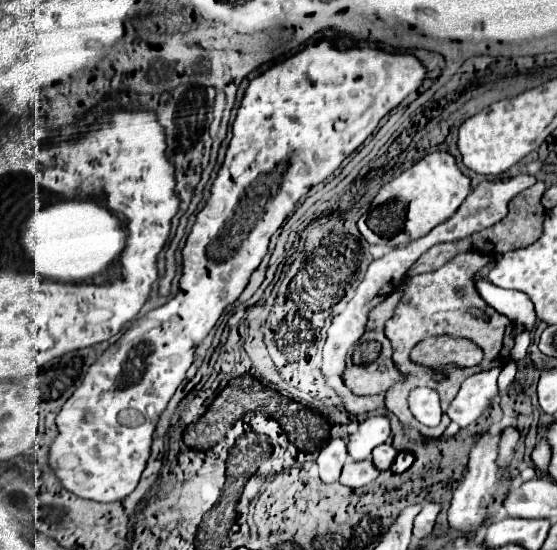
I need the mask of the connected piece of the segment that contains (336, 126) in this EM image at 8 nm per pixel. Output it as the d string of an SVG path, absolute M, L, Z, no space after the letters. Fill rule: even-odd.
M325 42L307 46L303 52L277 62L249 82L231 126L233 138L217 178L213 180L211 196L197 214L185 246L181 248L183 272L179 278L179 292L167 304L133 322L133 326L103 352L57 416L59 436L51 446L49 464L69 492L97 502L115 502L135 490L151 454L155 424L177 386L183 382L193 362L195 348L217 324L223 310L241 296L251 272L267 254L269 238L311 186L327 180L341 162L365 142L385 114L411 92L417 92L425 74L425 66L411 54L387 54L373 48L337 50L331 42ZM119 414L135 414L135 426L123 424Z

